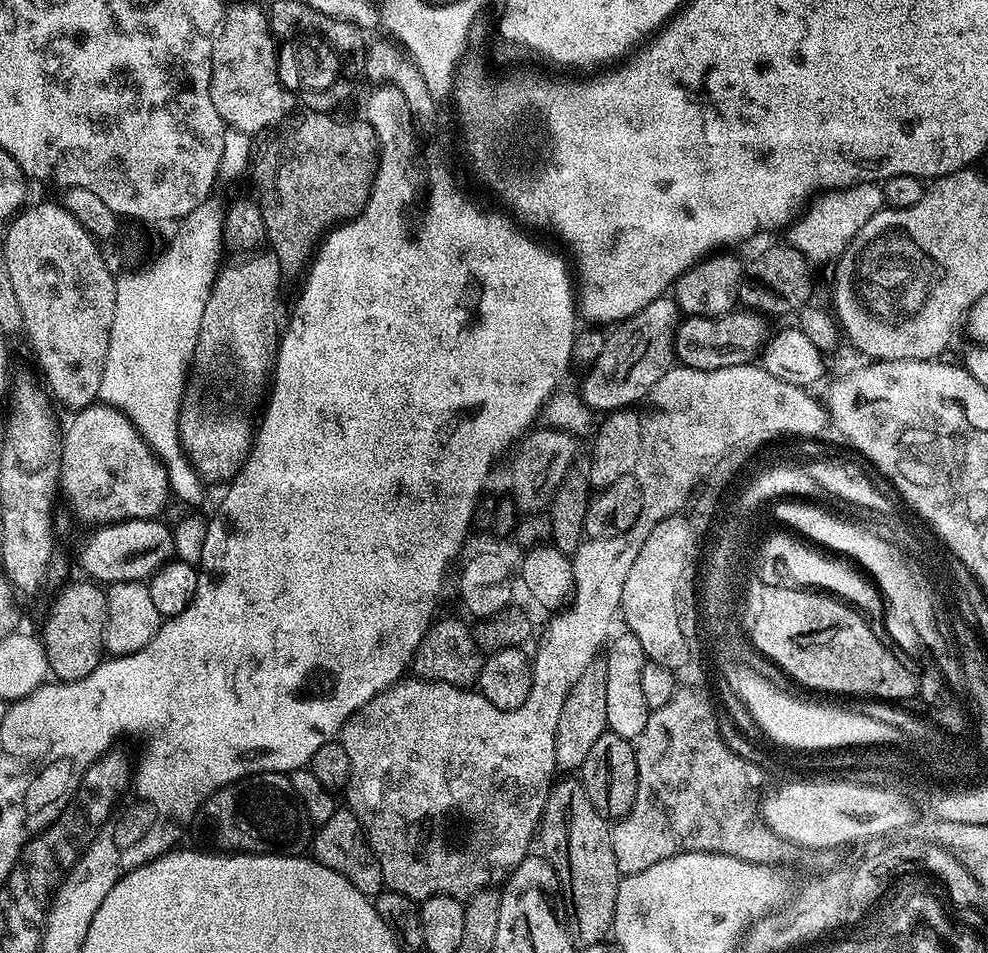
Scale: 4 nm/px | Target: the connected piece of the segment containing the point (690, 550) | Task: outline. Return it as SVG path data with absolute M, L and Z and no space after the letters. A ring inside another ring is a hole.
M675 514L658 521L646 542L642 542L642 550L638 558L634 558L630 574L626 574L620 599L622 620L628 623L627 631L638 638L645 657L651 663L673 670L687 669L692 656L688 652L688 624L692 624L688 580L692 580L697 547L698 537L683 515Z

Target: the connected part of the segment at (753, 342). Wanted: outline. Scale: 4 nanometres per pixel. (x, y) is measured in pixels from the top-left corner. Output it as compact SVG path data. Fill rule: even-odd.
M733 310L729 314L720 317L708 317L689 315L683 323L677 327L674 333L674 356L681 365L697 368L710 372L720 367L738 366L739 364L751 365L752 355L759 353L766 343L764 336L764 320L760 316L747 316L744 312Z

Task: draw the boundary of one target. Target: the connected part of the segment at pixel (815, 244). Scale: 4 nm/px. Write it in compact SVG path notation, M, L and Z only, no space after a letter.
M858 182L845 189L833 189L817 195L803 214L789 227L786 236L789 244L801 251L803 248L846 249L856 232L884 206L881 187L869 182Z

